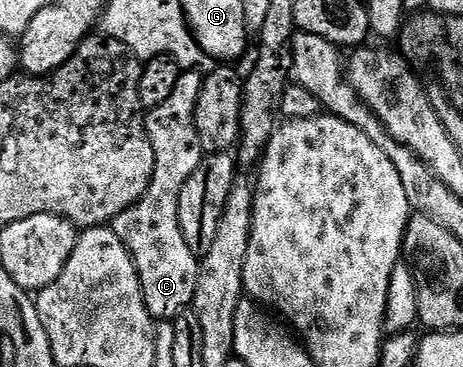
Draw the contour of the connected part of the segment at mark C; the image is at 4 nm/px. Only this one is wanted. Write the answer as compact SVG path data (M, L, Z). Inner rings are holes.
M184 70L167 100L146 112L146 133L154 151L154 173L148 190L124 214L112 221L116 238L124 242L142 283L144 302L158 322L173 321L194 303L198 281L199 257L188 250L184 230L180 230L180 190L201 166L204 153L196 130L194 115L200 98L203 73Z

